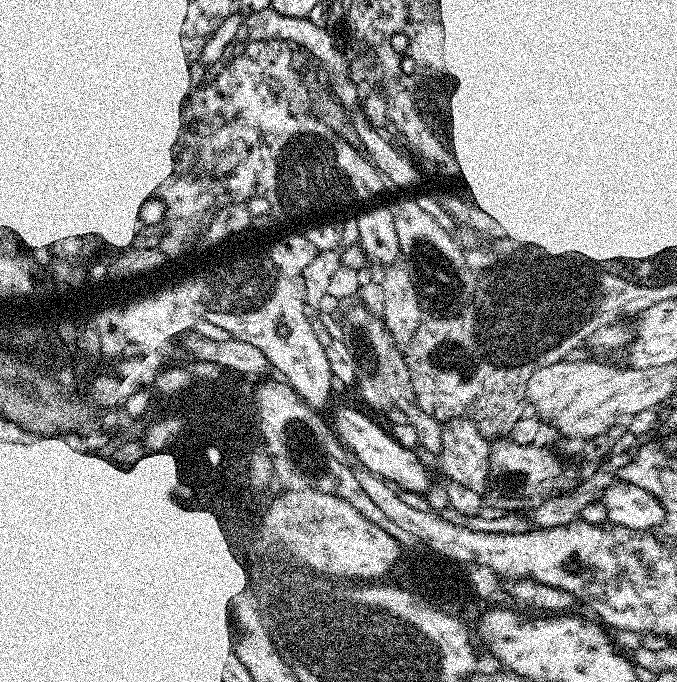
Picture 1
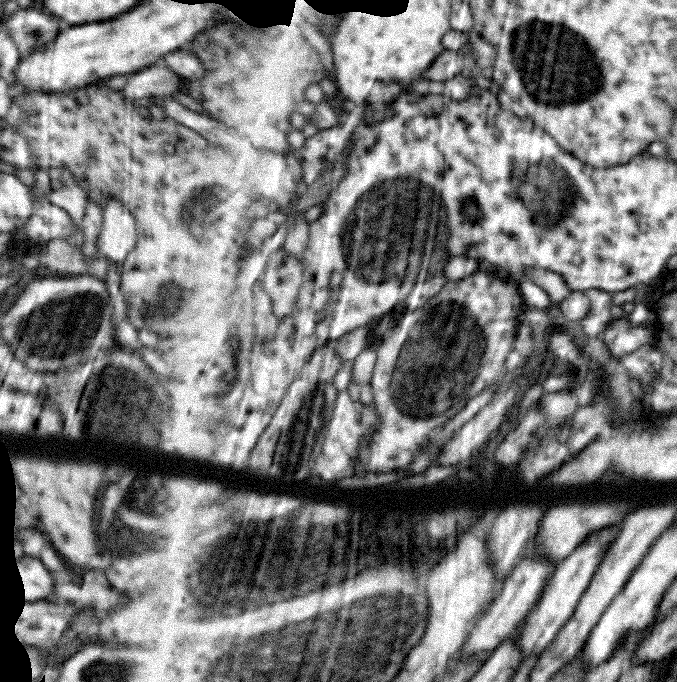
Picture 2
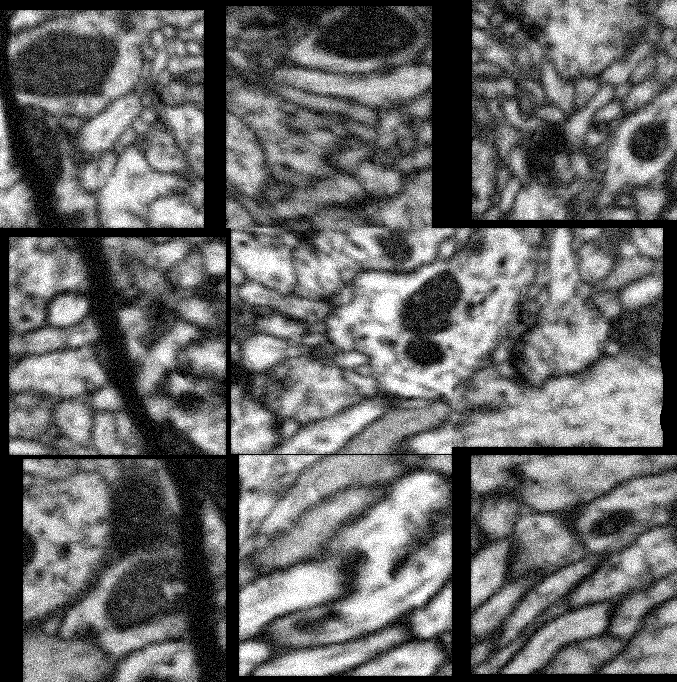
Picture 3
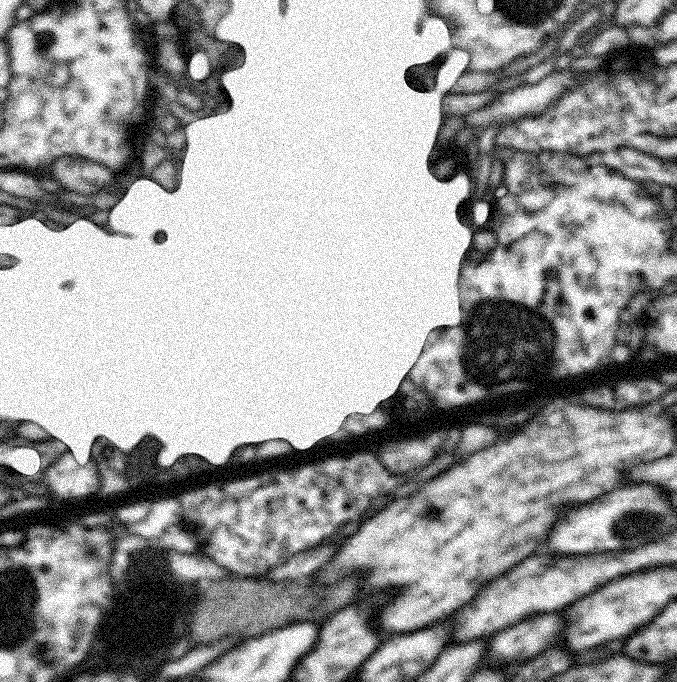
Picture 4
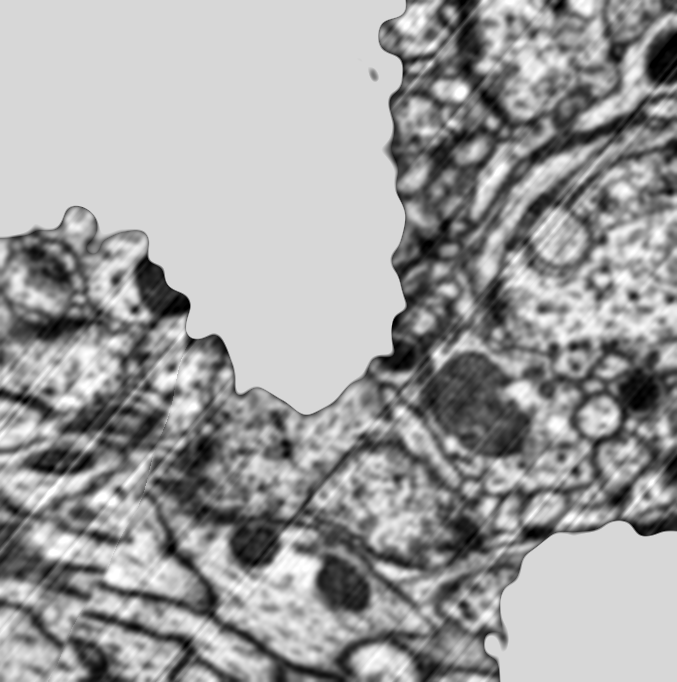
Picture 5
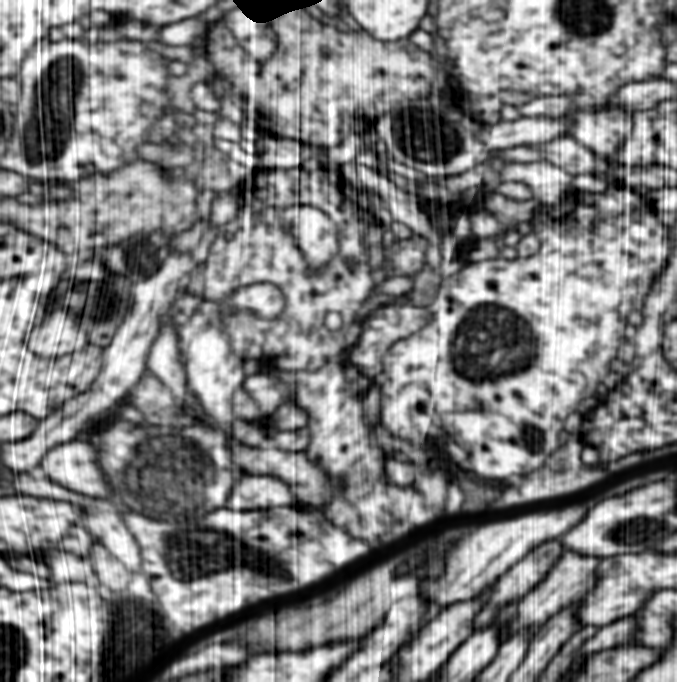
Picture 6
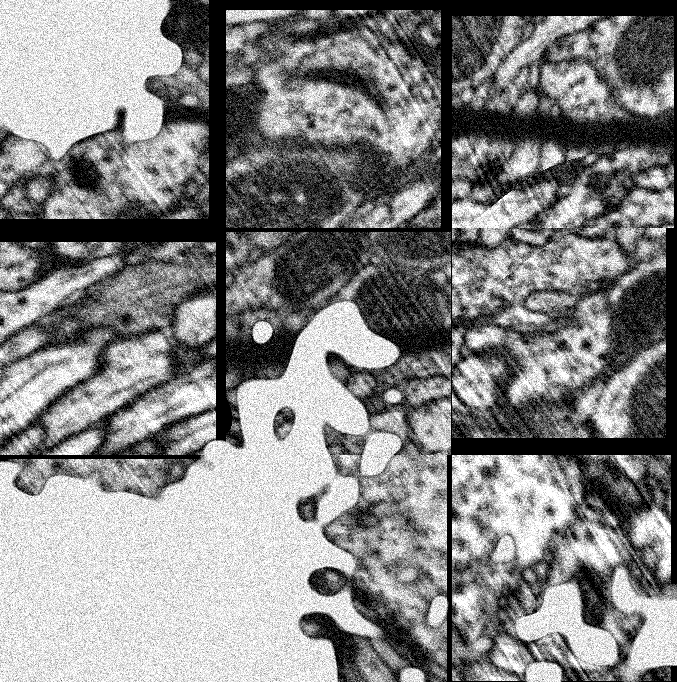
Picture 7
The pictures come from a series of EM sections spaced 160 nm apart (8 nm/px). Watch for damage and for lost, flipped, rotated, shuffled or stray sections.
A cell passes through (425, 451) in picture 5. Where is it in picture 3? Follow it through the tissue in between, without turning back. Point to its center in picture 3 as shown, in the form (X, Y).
(213, 359)

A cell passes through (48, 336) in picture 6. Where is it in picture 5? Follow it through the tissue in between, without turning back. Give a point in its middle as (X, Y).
(556, 237)

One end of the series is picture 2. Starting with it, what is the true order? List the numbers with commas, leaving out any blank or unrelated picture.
2, 1, 7, 3, 6, 4, 5

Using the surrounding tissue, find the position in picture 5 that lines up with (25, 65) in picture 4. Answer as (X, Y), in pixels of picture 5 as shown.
(599, 21)

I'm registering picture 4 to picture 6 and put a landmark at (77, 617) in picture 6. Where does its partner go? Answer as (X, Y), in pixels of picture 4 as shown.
(95, 552)

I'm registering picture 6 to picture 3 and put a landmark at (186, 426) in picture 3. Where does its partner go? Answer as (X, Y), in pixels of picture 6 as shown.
(250, 530)

